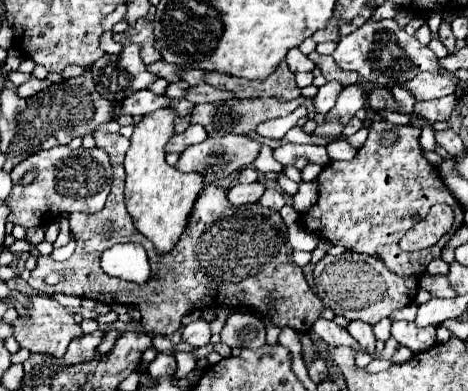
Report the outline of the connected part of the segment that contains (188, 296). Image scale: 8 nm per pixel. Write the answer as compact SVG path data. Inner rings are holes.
M93 133L97 147L105 149L113 161L113 187L111 193L107 197L107 203L103 207L103 211L99 213L71 213L69 215L69 225L71 225L71 233L75 235L77 241L77 249L75 253L63 261L51 261L51 257L39 257L37 267L31 271L29 277L29 285L41 293L41 295L51 295L51 293L65 293L65 295L75 295L75 297L89 297L95 299L99 303L105 305L135 305L141 311L141 325L145 327L145 333L149 335L171 335L181 327L181 317L187 315L189 311L201 311L201 309L213 309L213 307L231 307L231 309L253 309L257 311L263 319L271 321L277 327L291 327L297 333L309 333L311 325L317 321L319 311L323 307L323 301L309 289L307 279L301 271L299 265L295 265L293 257L291 257L291 247L287 243L287 225L283 223L281 215L273 209L265 209L259 203L255 205L243 205L243 207L233 207L229 205L229 201L225 199L225 191L221 187L209 185L201 191L201 195L195 201L193 213L189 217L189 225L185 229L185 233L181 235L179 243L175 245L175 249L167 255L157 255L155 247L151 245L151 241L147 237L143 237L135 227L133 227L133 219L129 217L129 213L125 211L125 203L123 203L123 183L125 183L125 171L123 171L123 157L130 147L130 140L121 137L119 133ZM105 221L111 223L111 233L103 233L103 225ZM115 243L141 243L149 255L149 263L151 263L151 279L143 285L139 283L127 283L121 279L113 279L109 275L103 273L103 269L99 267L99 257L105 249L109 249ZM173 263L183 263L183 271L181 275L171 275L173 271ZM53 271L65 273L65 279L61 283L57 283L55 287L49 287L45 283L45 277Z

